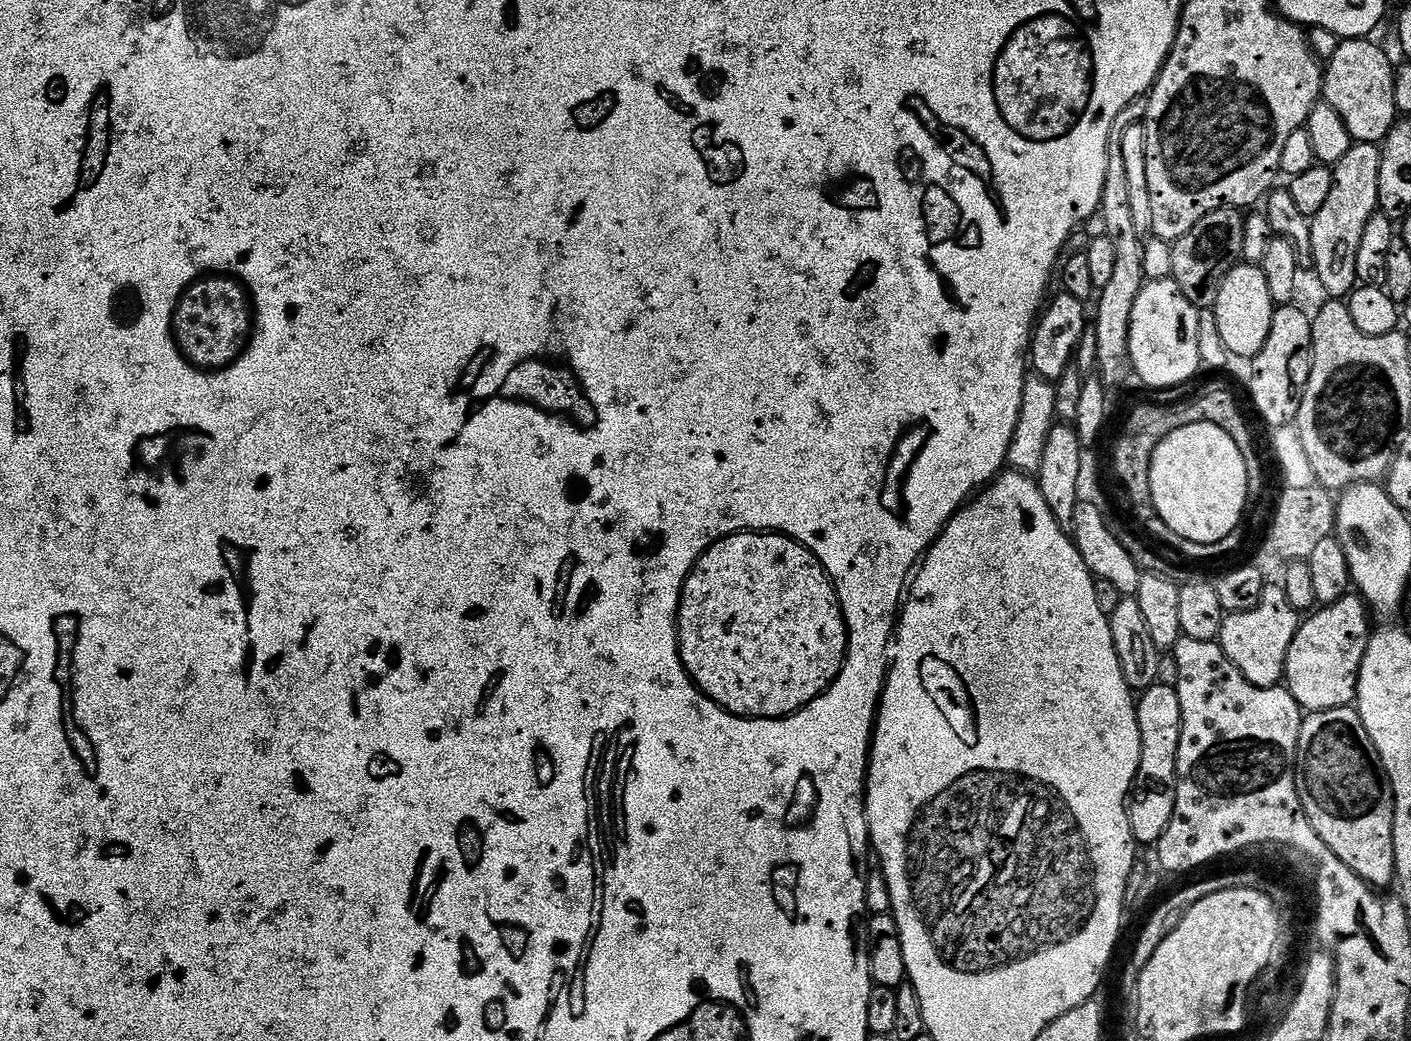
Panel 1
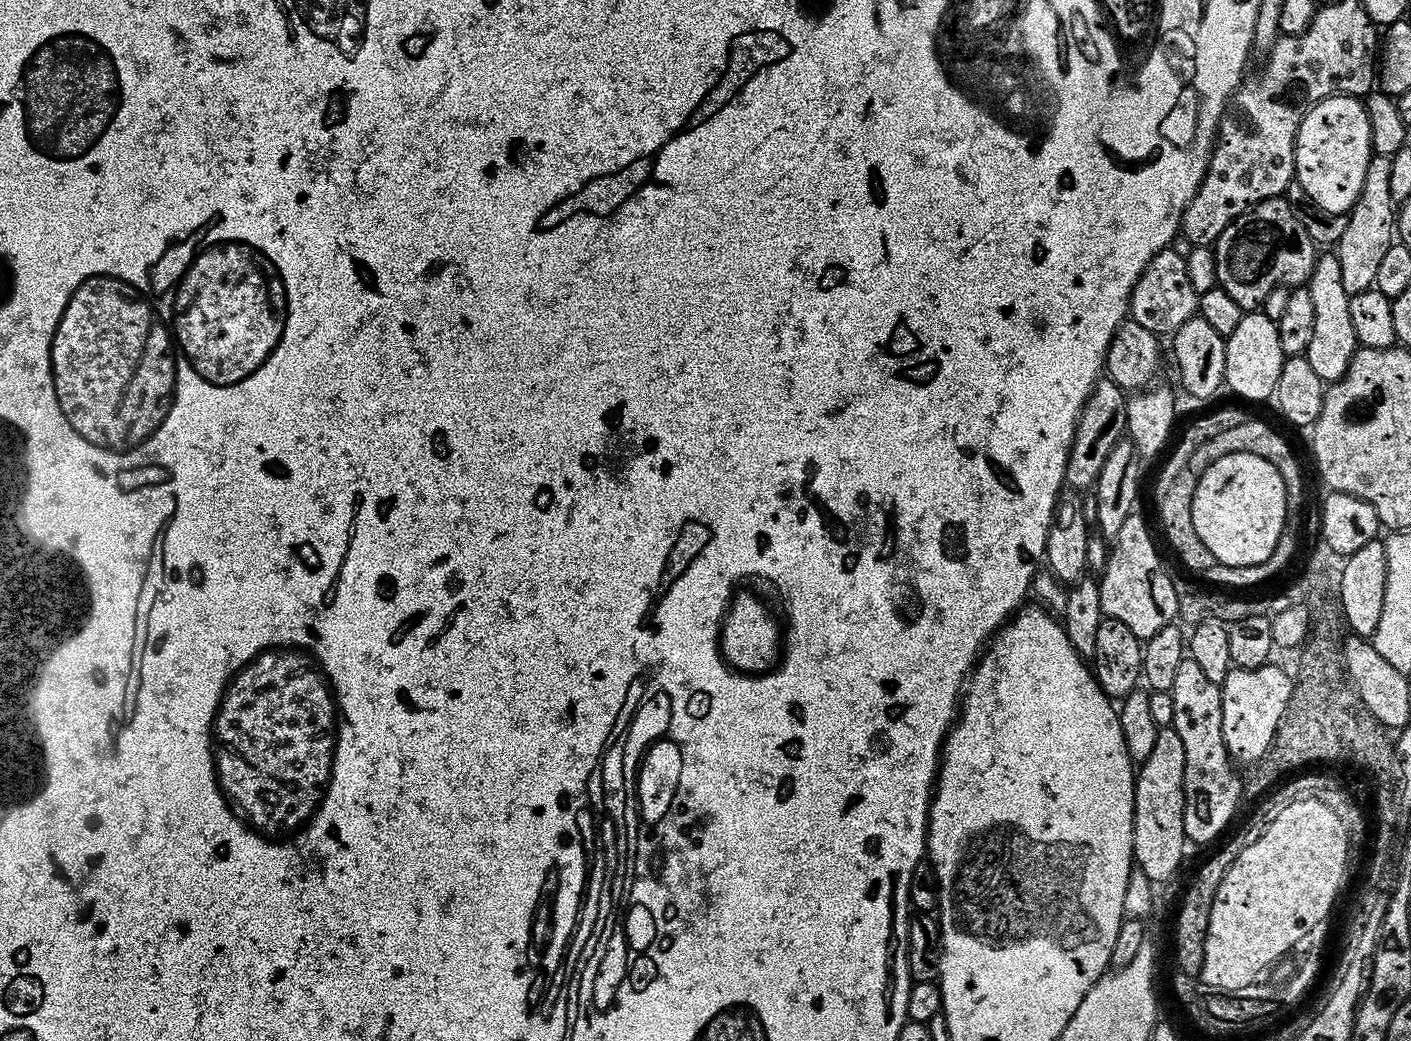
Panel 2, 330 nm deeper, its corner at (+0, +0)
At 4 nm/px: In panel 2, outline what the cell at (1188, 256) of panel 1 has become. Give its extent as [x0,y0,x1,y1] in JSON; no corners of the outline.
[1212,196,1318,312]

